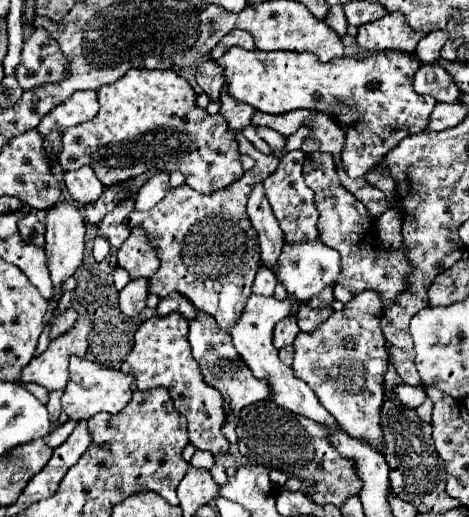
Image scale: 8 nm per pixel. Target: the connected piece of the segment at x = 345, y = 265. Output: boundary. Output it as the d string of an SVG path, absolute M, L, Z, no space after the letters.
M309 153L303 163L303 177L305 183L315 191L321 241L341 255L341 275L333 289L335 299L341 303L349 303L361 291L375 291L383 303L381 313L385 313L387 307L397 301L399 295L407 289L407 277L413 271L403 245L395 251L383 249L383 243L375 229L375 219L369 215L367 207L341 185L333 155Z

